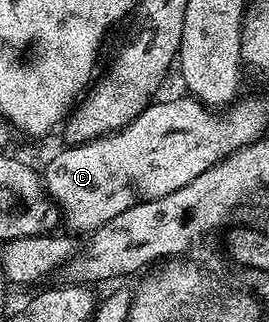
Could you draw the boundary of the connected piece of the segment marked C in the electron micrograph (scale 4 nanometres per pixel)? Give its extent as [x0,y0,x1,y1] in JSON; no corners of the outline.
[44,96,230,232]

